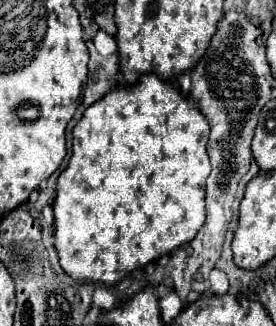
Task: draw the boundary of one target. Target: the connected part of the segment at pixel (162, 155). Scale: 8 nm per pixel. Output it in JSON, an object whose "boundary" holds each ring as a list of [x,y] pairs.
{"boundary":[[[142,75],[138,83],[112,89],[100,101],[92,103],[84,111],[84,115],[76,123],[76,127],[72,129],[72,157],[70,157],[68,167],[58,177],[56,199],[52,203],[52,207],[54,207],[54,245],[58,251],[62,269],[76,281],[102,281],[106,285],[114,285],[114,283],[122,281],[136,267],[144,267],[146,263],[156,261],[158,257],[174,251],[182,243],[192,241],[196,231],[202,227],[202,223],[206,219],[204,183],[206,183],[206,177],[210,175],[210,161],[208,161],[208,153],[206,153],[208,135],[210,135],[210,123],[204,117],[204,113],[200,111],[200,107],[192,101],[192,97],[184,95],[178,87],[174,87],[172,83],[166,83],[158,75]]]}

